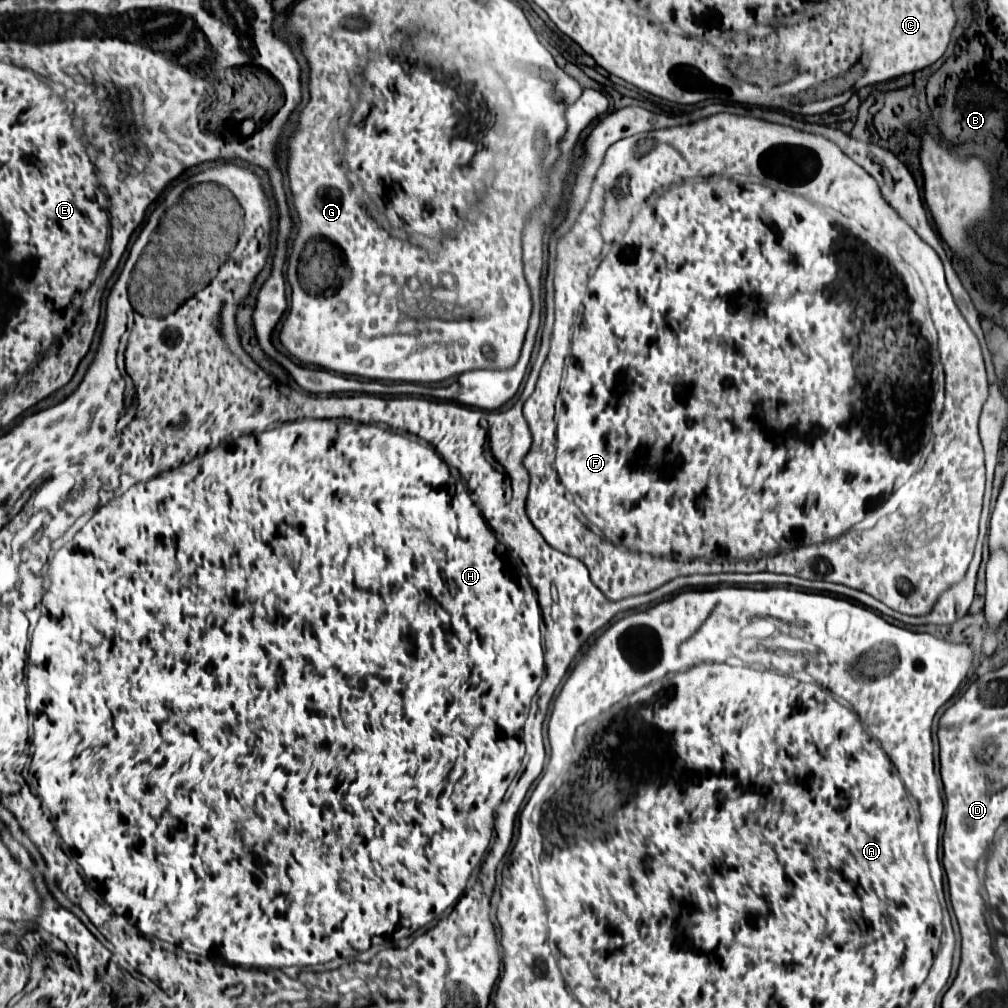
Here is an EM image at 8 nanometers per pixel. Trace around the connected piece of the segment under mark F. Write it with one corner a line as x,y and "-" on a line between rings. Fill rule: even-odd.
714,114
714,116
708,116
708,118
702,118
702,120
698,120
698,122
694,122
694,124
684,124
684,126
674,126
674,128
660,128
660,130
650,130
650,132
642,132
642,134
636,134
636,136
630,136
630,137
628,137
628,138
624,138
624,140
620,140
620,142
616,142
616,144
612,144
612,146
610,146
610,148
608,148
608,152
606,152
606,158
604,158
604,164
602,164
602,168
600,168
600,170
598,170
598,176
596,176
596,178
595,178
595,180
594,180
594,182
593,182
593,185
592,185
592,188
591,188
591,191
590,191
590,195
589,195
589,199
588,199
588,202
587,202
587,204
586,204
586,205
585,205
585,207
584,207
584,210
582,210
582,214
580,214
580,216
578,216
578,220
576,220
576,224
574,224
574,228
572,228
572,230
570,230
570,232
568,232
568,234
566,234
566,236
562,236
562,238
560,238
560,242
558,242
558,256
556,256
556,276
554,276
554,289
555,289
555,296
554,296
554,299
555,299
555,321
554,321
554,326
553,326
553,332
552,332
552,335
551,335
551,340
550,340
550,350
549,350
549,353
548,353
548,358
546,358
546,360
545,360
545,362
544,362
544,364
543,364
543,366
542,366
542,372
540,372
540,374
539,374
539,378
538,378
538,384
536,384
536,390
534,390
534,394
532,394
532,396
530,396
530,398
528,398
528,400
526,400
526,404
524,404
524,416
526,416
526,420
528,420
528,426
530,426
530,430
532,430
532,438
534,438
534,444
532,444
532,450
530,450
530,452
528,452
528,454
526,454
526,458
524,458
524,466
526,466
526,468
528,468
528,472
530,472
530,478
532,478
532,482
530,482
530,494
528,494
528,502
526,502
526,512
528,512
528,518
530,518
530,520
532,520
532,524
534,524
534,526
536,526
536,530
538,530
538,532
540,532
540,534
542,534
542,536
544,536
544,540
546,540
546,542
548,542
548,544
550,544
550,546
552,546
552,548
556,548
556,550
560,550
560,552
564,552
564,554
568,554
568,556
574,556
574,558
578,558
578,560
582,560
582,562
584,562
584,566
586,566
586,568
588,568
588,572
590,572
590,578
592,578
592,582
594,582
594,584
596,584
596,586
598,586
598,588
600,588
600,590
602,590
602,594
606,594
606,596
608,596
608,598
610,598
610,600
622,600
622,598
626,598
626,596
636,596
636,594
646,594
646,592
650,592
650,590
654,590
654,588
658,588
658,586
662,586
662,584
666,584
666,582
668,582
668,580
672,580
672,578
678,578
678,576
688,576
688,575
692,575
692,574
712,574
712,572
762,572
762,570
768,570
768,572
778,572
778,574
794,574
794,576
800,576
800,578
806,578
806,580
824,580
824,582
836,582
836,584
844,584
844,586
848,586
848,588
854,588
854,590
862,590
862,592
866,592
866,594
870,594
870,596
874,596
874,598
876,598
876,600
880,600
880,602
884,602
884,604
886,604
886,606
888,606
888,608
892,608
892,610
896,610
896,612
902,612
902,614
910,614
910,616
920,616
920,614
926,614
926,612
928,612
928,610
930,610
930,608
932,608
932,606
934,606
934,600
936,600
936,598
938,598
938,596
940,596
940,594
942,594
942,592
944,592
944,590
946,590
946,588
948,588
948,584
956,584
956,582
958,582
958,580
962,580
962,576
964,576
964,574
966,574
966,568
968,568
968,567
969,567
969,564
970,564
970,560
972,560
972,556
973,556
973,553
974,553
974,549
975,549
975,546
976,546
976,542
977,542
977,538
978,538
978,533
979,533
979,520
980,520
980,516
981,516
981,512
982,512
982,507
983,507
983,497
984,497
984,493
985,493
985,492
984,492
984,490
985,490
985,487
986,487
986,468
985,468
985,455
984,455
984,450
983,450
983,446
982,446
982,443
981,443
981,440
980,440
980,437
979,437
979,434
978,434
978,426
979,426
979,419
980,419
980,410
982,410
982,404
984,404
984,402
986,402
986,398
988,398
988,380
986,380
986,368
984,368
984,360
982,360
982,350
980,350
980,344
978,344
978,338
976,338
976,336
974,336
974,332
972,332
972,330
970,330
970,326
968,326
968,324
966,324
966,320
964,320
964,316
962,316
962,314
960,314
960,310
958,310
958,306
956,306
956,304
954,304
954,298
952,298
952,294
950,294
950,290
948,290
948,284
946,284
946,278
944,278
944,270
942,270
942,264
940,264
940,260
938,260
938,254
936,254
936,252
934,252
934,250
932,250
932,248
930,248
930,246
928,246
928,244
926,244
926,242
922,242
922,240
920,240
920,238
918,238
918,236
916,236
916,234
914,234
914,230
912,230
912,228
908,228
908,226
906,226
906,222
902,222
902,220
898,220
898,214
896,214
896,212
894,212
894,210
892,210
892,208
890,208
890,206
888,206
888,204
886,204
886,202
884,202
884,198
882,198
882,194
880,194
880,189
879,189
879,186
878,186
878,184
876,184
876,180
874,180
874,178
870,178
870,174
866,174
866,172
864,172
864,170
862,170
862,168
860,168
860,166
858,166
858,164
856,164
856,162
854,162
854,160
848,160
848,156
846,156
846,154
844,154
844,152
842,152
842,150
840,150
840,148
838,148
838,146
836,146
836,144
834,144
834,142
830,142
830,140
828,140
828,138
824,138
824,136
820,136
820,134
812,134
812,132
804,132
804,130
796,130
796,128
792,128
792,126
784,126
784,124
774,124
774,122
766,122
766,120
760,120
760,118
750,118
750,116
736,116
736,114
732,114
732,116
730,116
730,114
-
670,176
694,176
694,180
690,180
690,178
686,178
686,180
684,180
684,182
682,182
682,184
670,184
670,186
668,186
668,180
670,180
-
832,280
834,280
834,300
850,300
850,304
834,304
834,302
830,302
830,300
828,300
828,298
824,298
824,294
822,294
822,290
824,290
824,286
826,286
826,284
830,284
830,282
832,282
-
850,306
852,306
852,308
854,308
854,320
858,320
858,322
856,322
856,328
858,328
858,340
856,340
856,346
858,346
858,348
856,348
856,354
854,354
854,348
852,348
852,344
850,344
850,338
852,338
852,336
854,336
854,332
856,332
856,328
854,328
854,322
852,322
852,316
850,316
-
884,306
892,306
892,312
884,312
-
920,333
921,333
921,335
922,335
922,336
923,336
923,337
924,337
924,338
925,338
925,339
926,339
926,340
929,340
929,338
930,338
930,337
931,337
931,336
932,336
932,335
938,335
938,337
937,337
937,339
936,339
936,340
938,340
938,343
937,343
937,346
938,346
938,351
939,351
939,354
940,354
940,362
941,362
941,363
942,363
942,365
943,365
943,370
944,370
944,375
945,375
945,399
946,399
946,400
945,400
945,403
944,403
944,408
943,408
943,410
942,410
942,412
941,412
941,414
940,414
940,416
939,416
939,417
940,417
940,418
939,418
939,420
938,420
938,422
937,422
937,423
936,423
936,424
938,424
938,430
936,430
936,434
934,434
934,436
932,436
932,426
931,426
931,427
928,427
928,426
930,426
930,416
924,416
924,410
922,410
922,406
920,406
920,410
918,410
918,408
916,408
916,406
912,406
912,404
930,404
930,412
932,412
932,398
934,398
934,390
932,390
932,364
930,364
930,346
928,346
928,342
926,342
926,340
924,340
924,338
922,338
922,336
920,336
-
758,554
766,554
766,558
762,558
762,560
748,560
748,558
752,558
752,556
758,556

